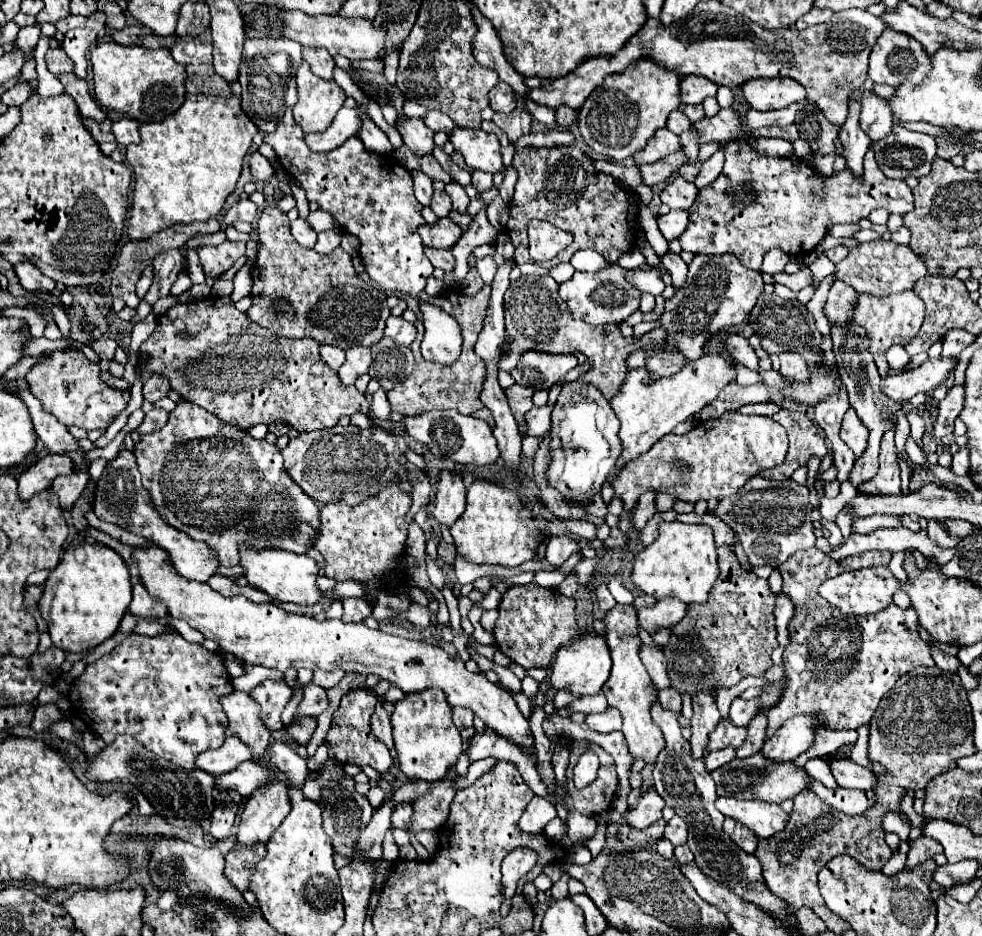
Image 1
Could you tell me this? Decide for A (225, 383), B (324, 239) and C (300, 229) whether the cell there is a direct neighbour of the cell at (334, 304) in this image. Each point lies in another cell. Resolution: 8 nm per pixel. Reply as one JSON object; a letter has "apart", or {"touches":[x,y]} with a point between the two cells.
{"A":{"touches":[279,334]},"B":{"touches":[325,253]},"C":{"touches":[296,240]}}

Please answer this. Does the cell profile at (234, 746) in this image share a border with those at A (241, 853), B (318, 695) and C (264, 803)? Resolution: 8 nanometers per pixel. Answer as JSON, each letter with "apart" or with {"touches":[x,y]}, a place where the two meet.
{"A":"apart","B":"apart","C":"apart"}

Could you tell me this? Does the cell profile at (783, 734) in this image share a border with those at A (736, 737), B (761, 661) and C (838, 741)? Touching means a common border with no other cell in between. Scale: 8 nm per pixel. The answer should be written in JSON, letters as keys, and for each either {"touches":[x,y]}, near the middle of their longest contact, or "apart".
{"A":"apart","B":"apart","C":{"touches":[809,746]}}

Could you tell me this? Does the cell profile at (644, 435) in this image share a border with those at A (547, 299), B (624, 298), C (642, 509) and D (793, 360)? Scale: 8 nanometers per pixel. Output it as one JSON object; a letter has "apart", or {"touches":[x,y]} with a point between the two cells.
{"A":{"touches":[617,385]},"B":"apart","C":"apart","D":"apart"}

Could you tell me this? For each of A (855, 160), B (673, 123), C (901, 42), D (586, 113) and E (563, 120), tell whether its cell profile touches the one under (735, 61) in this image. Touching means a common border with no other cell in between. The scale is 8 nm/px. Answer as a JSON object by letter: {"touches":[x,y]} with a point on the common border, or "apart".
{"A":{"touches":[847,112]},"B":"apart","C":{"touches":[870,51]},"D":{"touches":[627,69]},"E":{"touches":[567,105]}}

